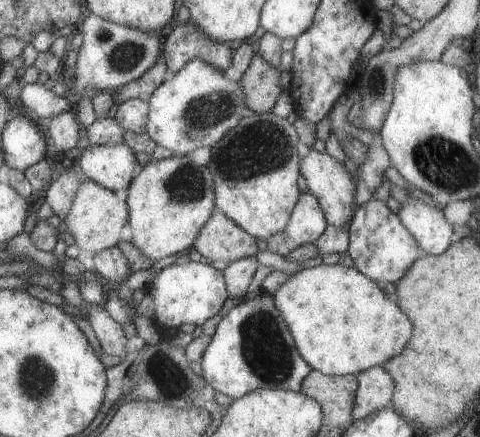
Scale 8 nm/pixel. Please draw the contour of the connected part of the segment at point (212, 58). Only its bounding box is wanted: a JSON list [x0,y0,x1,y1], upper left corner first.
[163,19,231,74]

